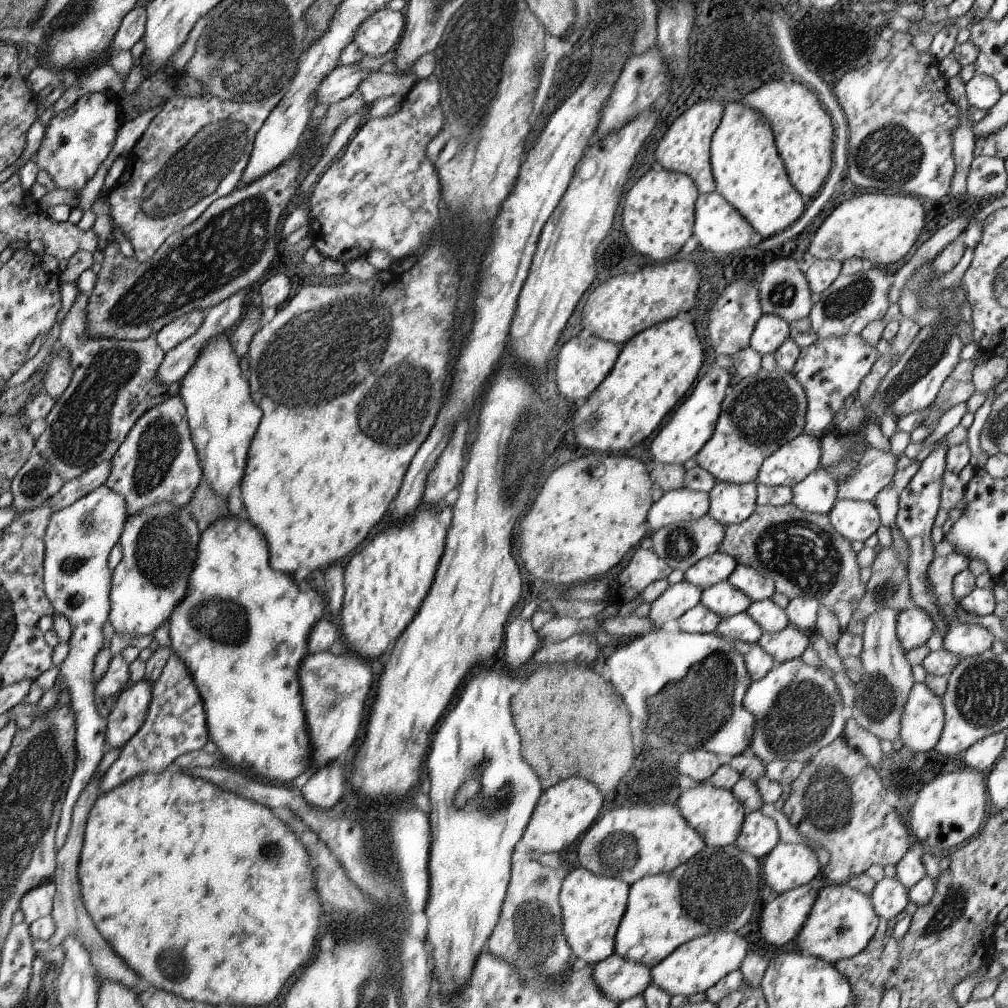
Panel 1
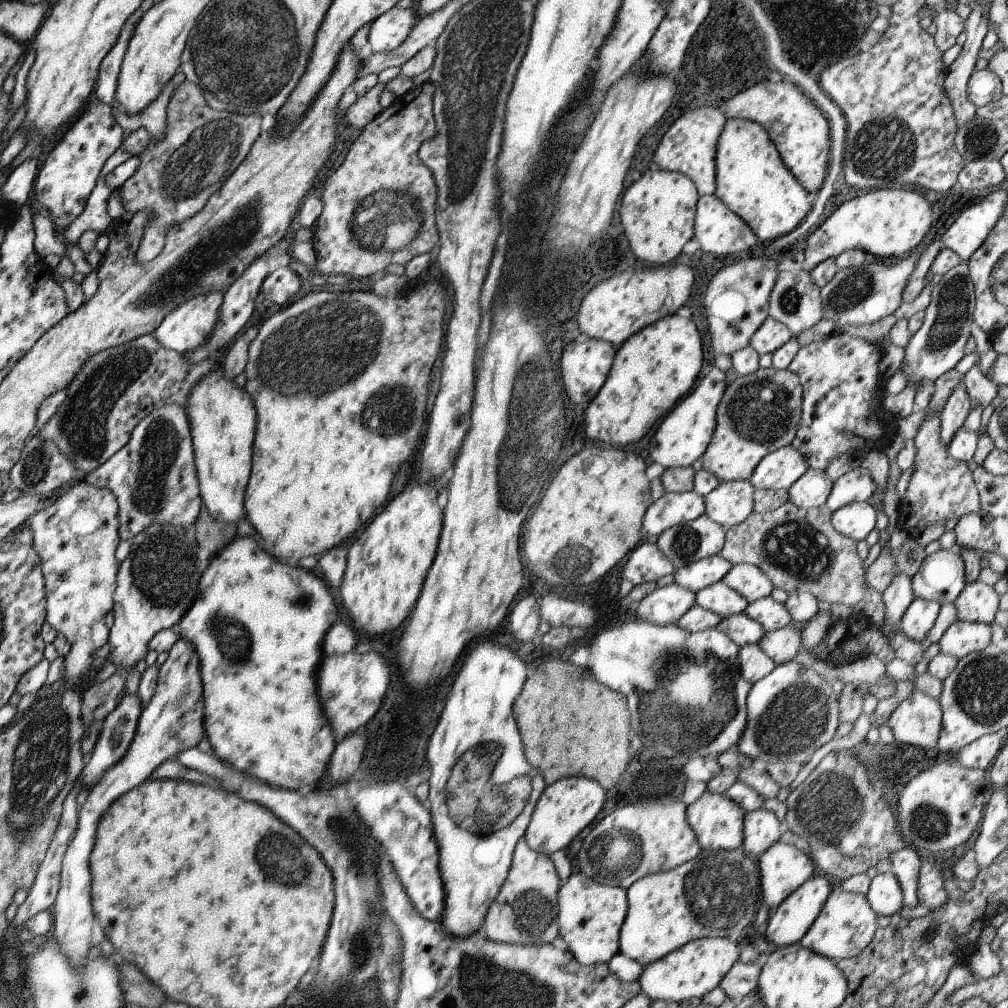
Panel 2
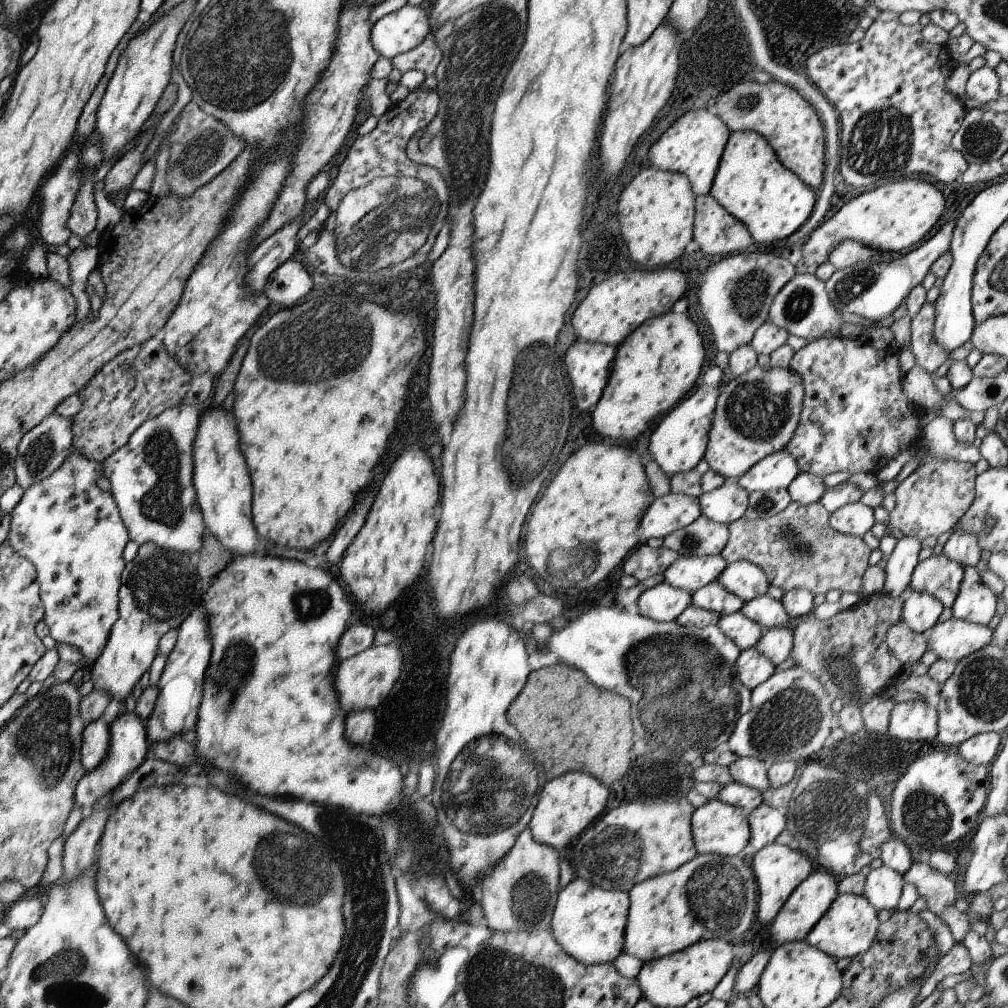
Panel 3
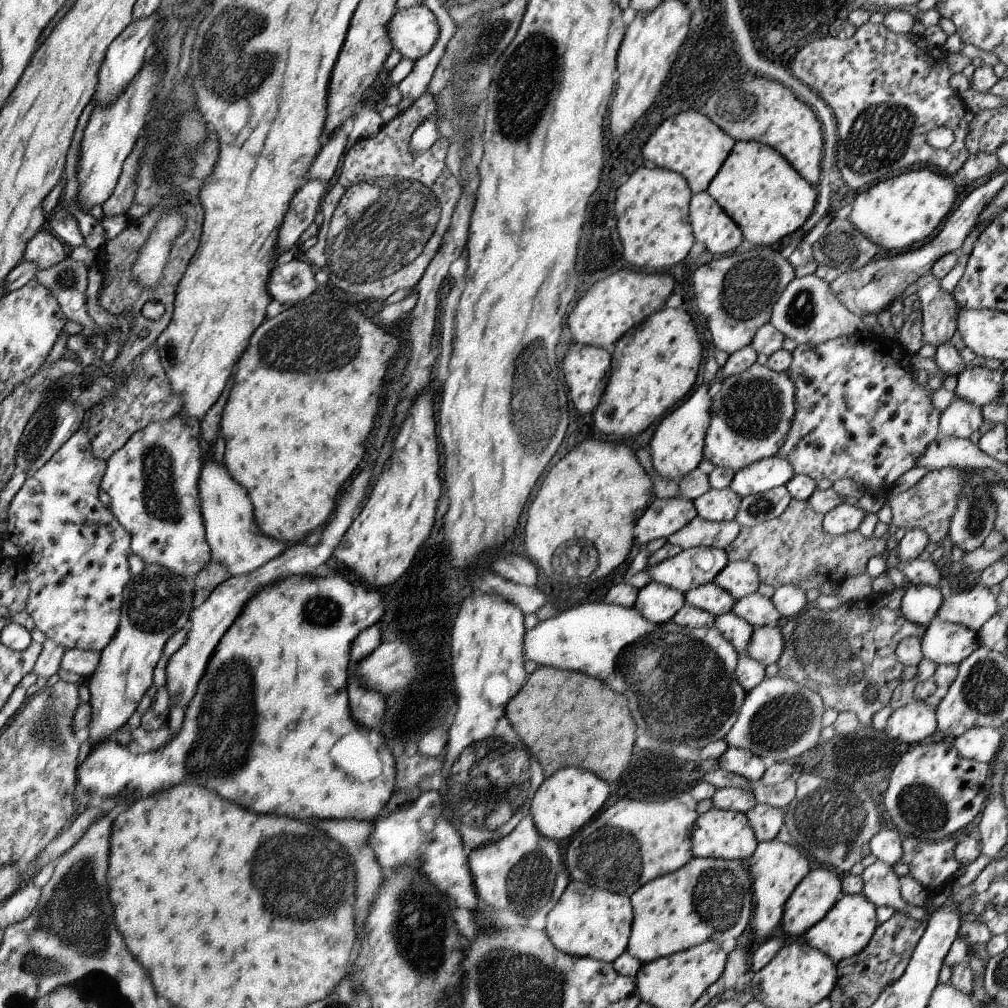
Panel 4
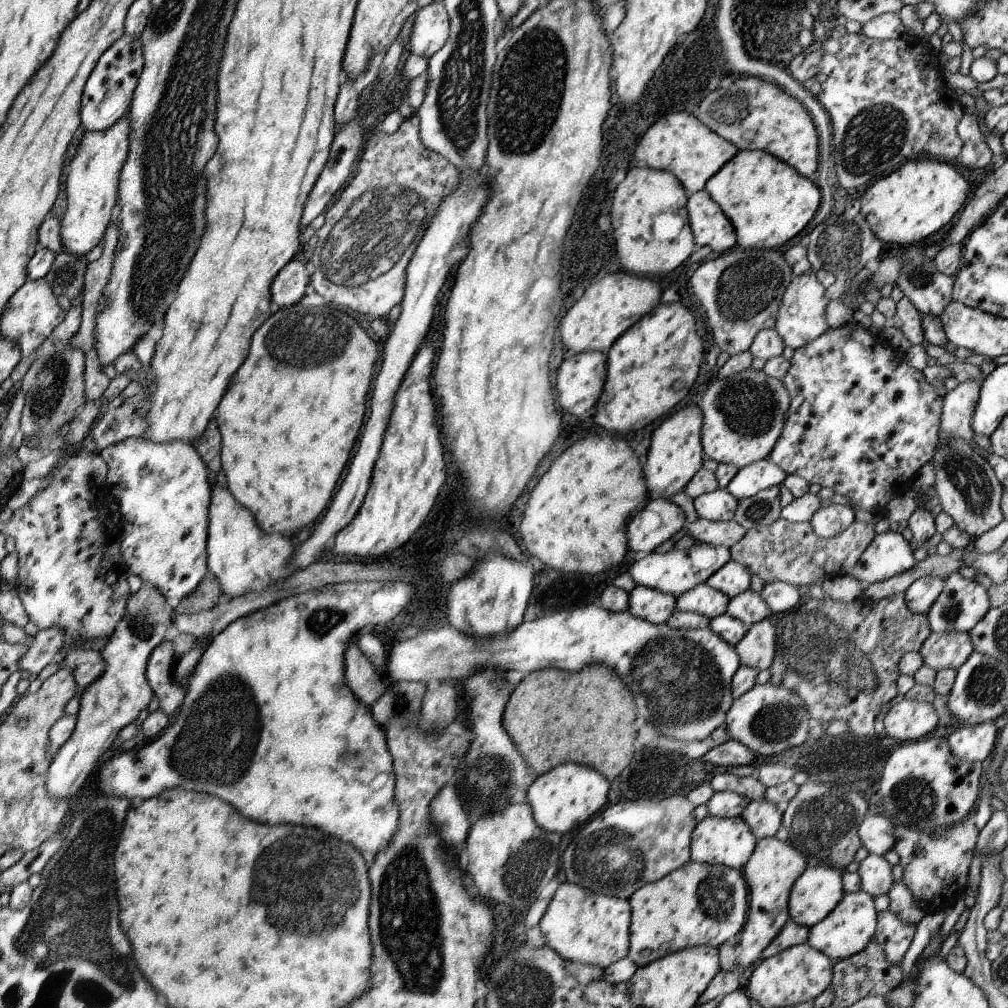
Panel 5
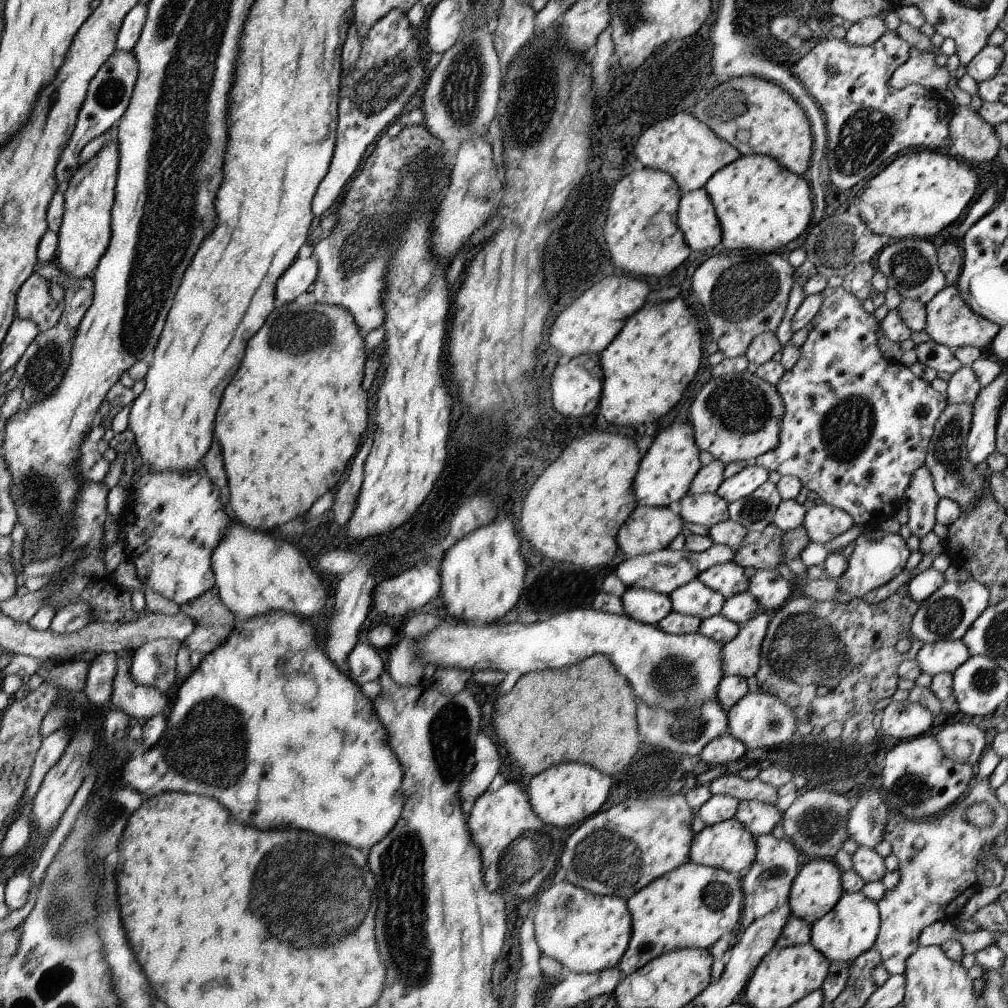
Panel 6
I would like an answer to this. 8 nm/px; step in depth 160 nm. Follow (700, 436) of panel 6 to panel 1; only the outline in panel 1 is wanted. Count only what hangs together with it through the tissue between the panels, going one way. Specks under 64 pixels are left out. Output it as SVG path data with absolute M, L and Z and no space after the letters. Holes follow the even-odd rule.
M779 367L774 368L772 372L761 368L756 376L744 378L736 386L728 386L714 434L696 454L696 462L699 467L712 474L717 482L735 484L755 482L763 461L777 452L784 444L788 444L803 434L806 412L807 397L793 372L781 370Z

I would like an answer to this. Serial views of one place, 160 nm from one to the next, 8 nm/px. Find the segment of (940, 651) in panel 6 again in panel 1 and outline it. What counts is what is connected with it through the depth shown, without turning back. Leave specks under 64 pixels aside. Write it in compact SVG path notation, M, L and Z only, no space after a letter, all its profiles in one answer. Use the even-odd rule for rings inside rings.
M955 622L944 634L943 648L961 659L980 655L992 649L995 637L980 624Z

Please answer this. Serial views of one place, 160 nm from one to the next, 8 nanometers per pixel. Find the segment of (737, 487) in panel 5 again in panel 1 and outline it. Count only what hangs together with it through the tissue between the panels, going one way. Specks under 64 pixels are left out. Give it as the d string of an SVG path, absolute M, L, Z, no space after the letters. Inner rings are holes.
M802 434L763 461L756 483L793 488L820 467L821 442Z

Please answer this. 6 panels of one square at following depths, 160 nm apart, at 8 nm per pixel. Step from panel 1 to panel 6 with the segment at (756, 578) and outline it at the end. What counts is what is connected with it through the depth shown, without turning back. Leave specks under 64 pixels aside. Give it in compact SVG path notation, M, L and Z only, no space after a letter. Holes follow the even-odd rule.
M733 560L710 567L701 572L697 579L713 591L723 594L725 599L747 591L749 580L744 568Z

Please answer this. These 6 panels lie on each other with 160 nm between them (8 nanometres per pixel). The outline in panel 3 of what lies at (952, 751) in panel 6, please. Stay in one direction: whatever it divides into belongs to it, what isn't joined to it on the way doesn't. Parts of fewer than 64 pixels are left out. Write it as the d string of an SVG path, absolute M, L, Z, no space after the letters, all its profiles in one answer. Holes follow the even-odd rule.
M994 731L980 733L958 746L959 755L973 765L986 766L996 758L1000 742L1002 742L1001 733Z

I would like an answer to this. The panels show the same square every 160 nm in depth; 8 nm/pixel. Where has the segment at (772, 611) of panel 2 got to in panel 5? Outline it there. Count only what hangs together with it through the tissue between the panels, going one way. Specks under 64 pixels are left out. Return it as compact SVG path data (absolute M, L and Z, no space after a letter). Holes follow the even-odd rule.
M751 589L730 599L726 614L740 620L747 628L766 618L775 618L774 614L768 610L768 604L762 600L762 596Z

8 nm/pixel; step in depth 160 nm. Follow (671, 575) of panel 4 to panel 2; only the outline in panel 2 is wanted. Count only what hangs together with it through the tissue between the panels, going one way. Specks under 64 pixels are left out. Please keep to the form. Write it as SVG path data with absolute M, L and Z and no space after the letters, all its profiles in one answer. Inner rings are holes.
M720 554L712 555L675 569L675 582L697 593L715 582L722 581L732 567L733 564Z

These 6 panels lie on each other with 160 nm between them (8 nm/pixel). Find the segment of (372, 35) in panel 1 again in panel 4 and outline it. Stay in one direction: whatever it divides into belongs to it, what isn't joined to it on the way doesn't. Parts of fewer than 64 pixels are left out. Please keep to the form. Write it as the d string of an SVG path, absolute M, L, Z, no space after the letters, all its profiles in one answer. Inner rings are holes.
M414 5L396 12L388 24L392 48L404 59L426 56L439 40L440 26L436 14L426 5Z

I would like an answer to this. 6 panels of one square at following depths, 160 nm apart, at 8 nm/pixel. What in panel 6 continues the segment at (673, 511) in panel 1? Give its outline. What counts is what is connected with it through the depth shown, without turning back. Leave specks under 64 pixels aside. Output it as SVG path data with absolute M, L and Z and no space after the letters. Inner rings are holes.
M638 507L620 526L616 542L619 550L628 556L653 553L668 547L682 532L683 524L680 514L669 508Z

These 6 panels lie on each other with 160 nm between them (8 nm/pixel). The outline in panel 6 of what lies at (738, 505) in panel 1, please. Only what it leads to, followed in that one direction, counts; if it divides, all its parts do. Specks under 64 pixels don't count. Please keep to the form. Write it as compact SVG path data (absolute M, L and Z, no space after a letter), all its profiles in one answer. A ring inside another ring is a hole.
M718 493L686 495L681 500L680 516L686 523L710 528L729 519L728 505Z

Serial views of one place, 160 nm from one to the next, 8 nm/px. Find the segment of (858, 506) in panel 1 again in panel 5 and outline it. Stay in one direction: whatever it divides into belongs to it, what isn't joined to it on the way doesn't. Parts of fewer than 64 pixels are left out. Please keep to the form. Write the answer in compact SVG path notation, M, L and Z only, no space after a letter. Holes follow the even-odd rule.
M830 504L830 506L821 506L812 516L810 524L816 536L828 539L847 530L854 523L855 518L851 506Z

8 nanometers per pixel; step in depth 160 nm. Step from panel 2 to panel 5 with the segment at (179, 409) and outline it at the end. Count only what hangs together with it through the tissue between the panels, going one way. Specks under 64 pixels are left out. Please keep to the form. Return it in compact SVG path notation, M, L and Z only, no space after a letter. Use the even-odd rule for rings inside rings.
M144 437L128 438L127 441L118 442L116 445L108 446L103 449L100 454L103 459L107 460L108 466L111 467L111 472L108 474L108 486L112 488L111 497L118 505L118 516L122 521L122 552L124 559L130 565L130 575L140 576L143 582L150 582L156 586L156 590L163 594L167 599L168 606L175 608L180 601L194 593L196 589L202 584L205 577L207 577L207 542L210 538L210 512L212 502L210 502L210 482L208 482L208 468L207 464L202 462L202 456L198 456L199 452L195 450L192 443L189 442L166 442L155 443Z

